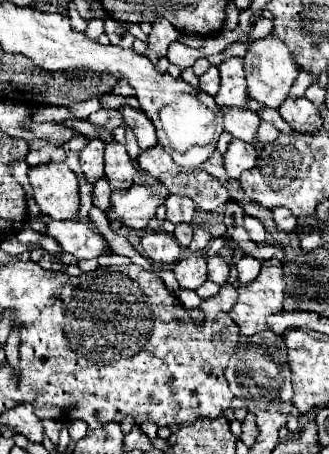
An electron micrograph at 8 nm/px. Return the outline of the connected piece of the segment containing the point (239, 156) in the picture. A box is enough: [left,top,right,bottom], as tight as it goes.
[225,139,257,179]

